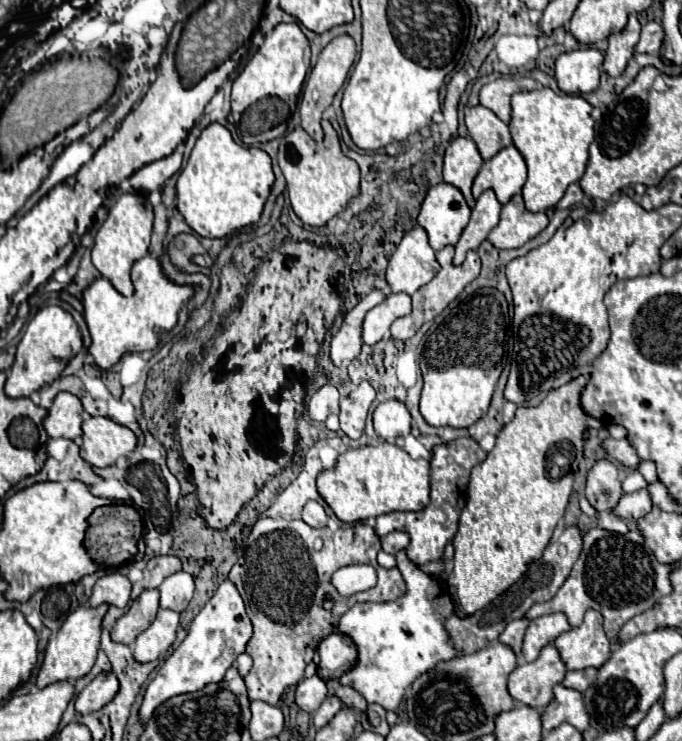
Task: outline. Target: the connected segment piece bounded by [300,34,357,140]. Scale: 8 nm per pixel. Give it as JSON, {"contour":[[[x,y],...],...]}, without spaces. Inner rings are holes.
{"contour":[[[348,34],[336,36],[326,48],[322,48],[316,66],[310,70],[310,76],[304,84],[304,94],[302,94],[302,102],[300,102],[300,118],[302,118],[302,128],[314,138],[314,140],[322,140],[322,128],[320,128],[320,118],[322,112],[332,104],[334,94],[340,90],[340,86],[344,84],[348,70],[357,58],[357,48],[354,40]]]}

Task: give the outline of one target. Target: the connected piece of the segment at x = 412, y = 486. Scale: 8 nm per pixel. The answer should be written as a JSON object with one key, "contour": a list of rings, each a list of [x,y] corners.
{"contour":[[[390,442],[346,450],[332,470],[322,470],[316,478],[320,496],[342,522],[358,522],[392,510],[422,510],[430,498],[430,464],[414,460]]]}

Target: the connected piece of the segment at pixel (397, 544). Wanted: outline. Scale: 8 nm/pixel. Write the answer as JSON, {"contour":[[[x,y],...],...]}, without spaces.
{"contour":[[[394,530],[392,534],[386,534],[386,536],[382,538],[382,550],[388,552],[388,554],[396,554],[398,550],[406,548],[408,542],[410,542],[408,534],[404,534],[404,532],[400,532],[400,530]]]}

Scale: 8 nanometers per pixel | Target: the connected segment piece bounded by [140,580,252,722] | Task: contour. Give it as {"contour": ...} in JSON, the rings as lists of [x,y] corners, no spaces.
{"contour":[[[224,580],[214,592],[214,596],[200,610],[200,614],[196,614],[196,618],[190,622],[188,636],[184,638],[184,642],[164,660],[154,680],[148,684],[148,690],[144,694],[144,702],[140,708],[142,722],[146,722],[164,700],[176,694],[196,692],[204,688],[204,684],[208,682],[220,682],[226,670],[236,660],[236,656],[246,650],[244,646],[250,640],[250,636],[252,636],[252,622],[246,614],[242,596],[238,594],[236,586],[230,580]]]}

